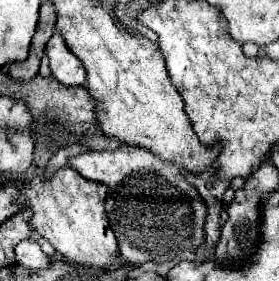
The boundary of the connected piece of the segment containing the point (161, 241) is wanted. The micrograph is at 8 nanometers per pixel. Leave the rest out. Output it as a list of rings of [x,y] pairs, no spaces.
[[[121,145],[115,151],[107,151],[107,149],[89,151],[79,157],[73,157],[71,167],[77,169],[83,177],[97,179],[99,183],[111,189],[107,193],[107,217],[117,237],[119,253],[123,261],[135,263],[135,265],[141,265],[147,261],[165,263],[165,261],[175,259],[179,251],[183,249],[195,251],[201,245],[205,237],[203,225],[205,225],[207,207],[201,195],[197,195],[197,189],[187,181],[185,173],[181,173],[177,165],[167,165],[165,161],[159,161],[159,157],[155,157],[155,153],[151,153],[149,149],[139,149],[135,145]]]

